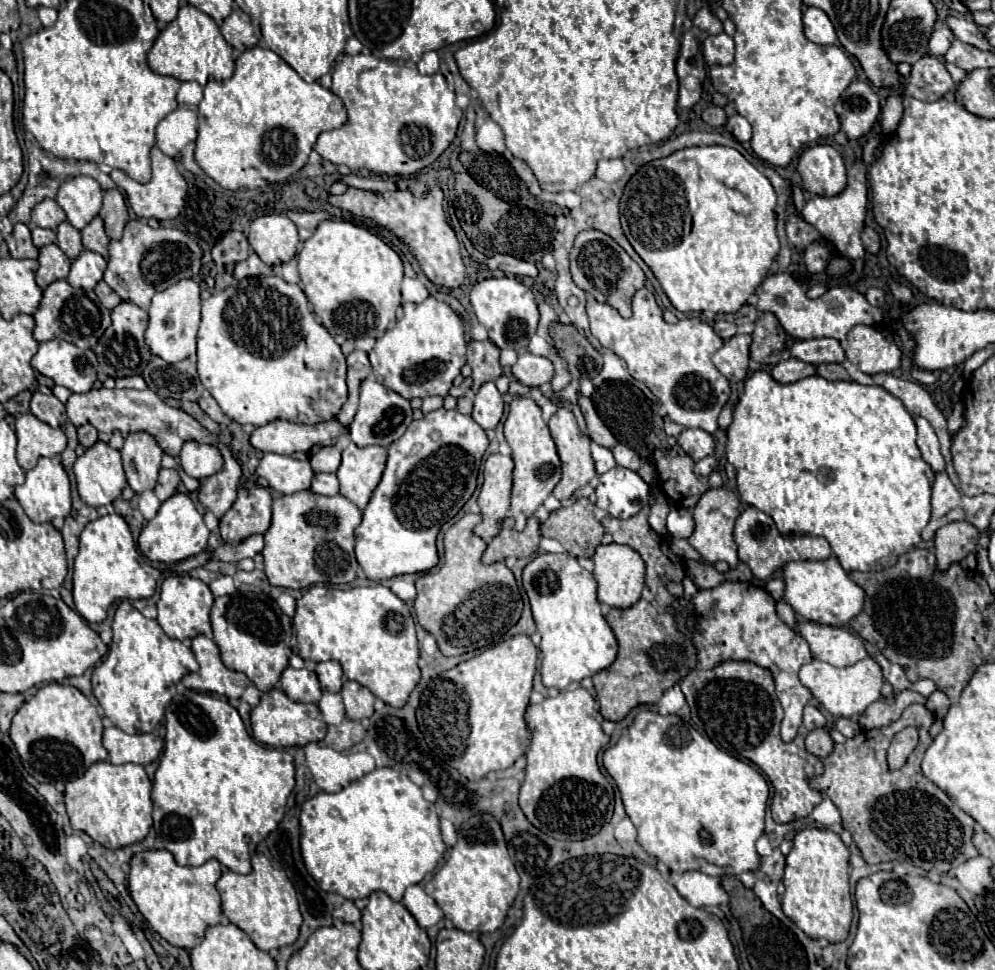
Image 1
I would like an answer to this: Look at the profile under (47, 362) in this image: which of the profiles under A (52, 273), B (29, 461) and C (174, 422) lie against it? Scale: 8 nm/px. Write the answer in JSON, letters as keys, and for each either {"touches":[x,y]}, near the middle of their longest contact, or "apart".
{"A":"apart","B":"apart","C":{"touches":[82,392]}}

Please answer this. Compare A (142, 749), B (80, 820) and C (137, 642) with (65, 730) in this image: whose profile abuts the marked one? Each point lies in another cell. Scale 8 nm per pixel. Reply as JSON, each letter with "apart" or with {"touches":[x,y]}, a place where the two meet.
{"A":{"touches":[103,743]},"B":{"touches":[85,771]},"C":{"touches":[99,709]}}

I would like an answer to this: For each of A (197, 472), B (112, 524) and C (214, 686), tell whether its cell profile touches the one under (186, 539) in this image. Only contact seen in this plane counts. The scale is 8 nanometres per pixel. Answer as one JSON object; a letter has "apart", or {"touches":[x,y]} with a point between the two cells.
{"A":"apart","B":{"touches":[142,553]},"C":"apart"}

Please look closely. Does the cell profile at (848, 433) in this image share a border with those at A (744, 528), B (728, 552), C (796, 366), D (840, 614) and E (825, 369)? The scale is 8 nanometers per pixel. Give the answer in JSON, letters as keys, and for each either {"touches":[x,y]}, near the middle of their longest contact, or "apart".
{"A":{"touches":[789,533]},"B":{"touches":[738,496]},"C":{"touches":[788,382]},"D":{"touches":[840,561]},"E":{"touches":[832,380]}}

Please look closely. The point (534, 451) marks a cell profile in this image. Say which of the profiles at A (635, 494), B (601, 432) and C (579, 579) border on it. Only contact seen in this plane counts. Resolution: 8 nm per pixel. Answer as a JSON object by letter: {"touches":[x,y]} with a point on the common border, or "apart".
{"A":"apart","B":"apart","C":"apart"}

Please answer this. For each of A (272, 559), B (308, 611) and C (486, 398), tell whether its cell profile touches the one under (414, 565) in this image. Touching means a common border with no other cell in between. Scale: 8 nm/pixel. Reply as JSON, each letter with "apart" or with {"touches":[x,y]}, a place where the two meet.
{"A":{"touches":[355,542]},"B":{"touches":[377,583]},"C":{"touches":[477,423]}}

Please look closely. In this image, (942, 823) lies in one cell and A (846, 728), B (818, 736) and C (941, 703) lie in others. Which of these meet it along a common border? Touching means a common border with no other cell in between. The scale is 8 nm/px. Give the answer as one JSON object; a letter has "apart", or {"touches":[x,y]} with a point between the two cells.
{"A":{"touches":[855,735]},"B":{"touches":[830,752]},"C":{"touches":[930,711]}}

